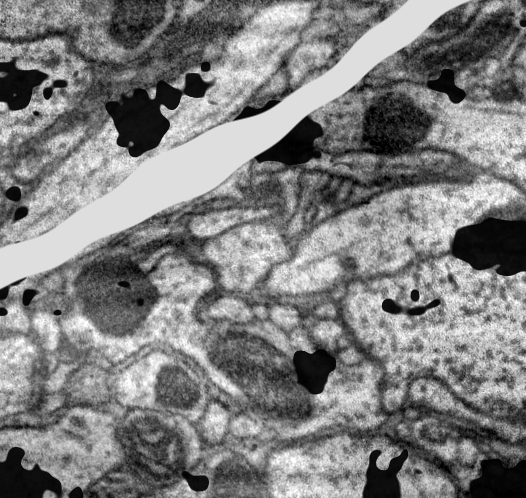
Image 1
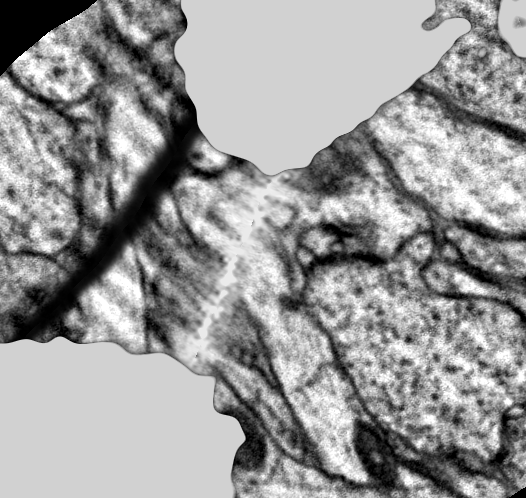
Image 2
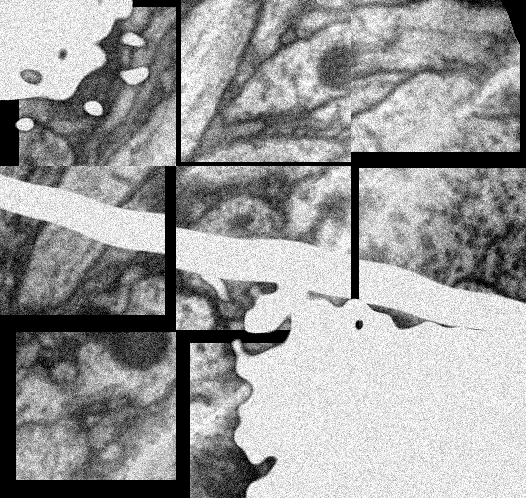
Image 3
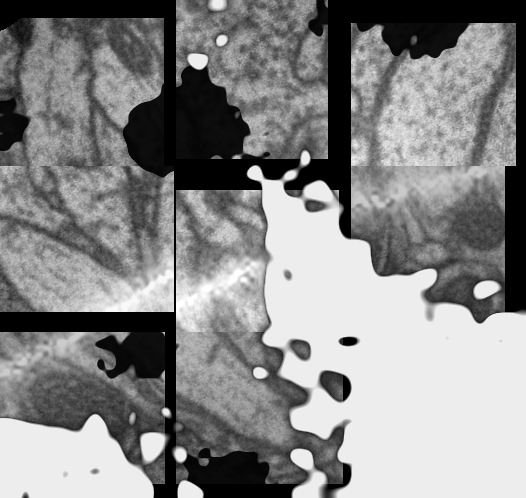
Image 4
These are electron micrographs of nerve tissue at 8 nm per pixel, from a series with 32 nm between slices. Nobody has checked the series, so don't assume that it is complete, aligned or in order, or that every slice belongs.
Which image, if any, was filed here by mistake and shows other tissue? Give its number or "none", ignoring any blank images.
none

